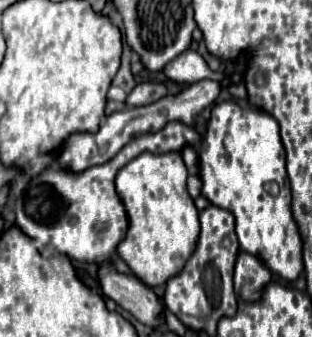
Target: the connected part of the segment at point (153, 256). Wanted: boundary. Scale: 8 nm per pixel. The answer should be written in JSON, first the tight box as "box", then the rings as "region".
{"box":[116,152,198,288],"region":[[[142,152],[116,174],[116,192],[128,214],[128,230],[118,244],[118,254],[150,288],[176,276],[198,240],[198,210],[186,190],[186,178],[188,170],[180,152]]]}

